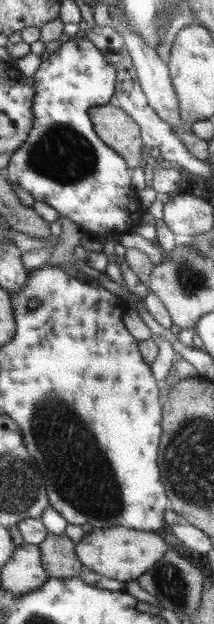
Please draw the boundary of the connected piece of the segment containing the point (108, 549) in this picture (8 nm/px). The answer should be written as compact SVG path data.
M122 526L112 528L94 529L84 532L80 541L75 545L77 559L92 572L112 578L112 580L136 580L144 570L148 570L158 558L169 548L166 548L164 540L158 538L154 532L132 530Z

